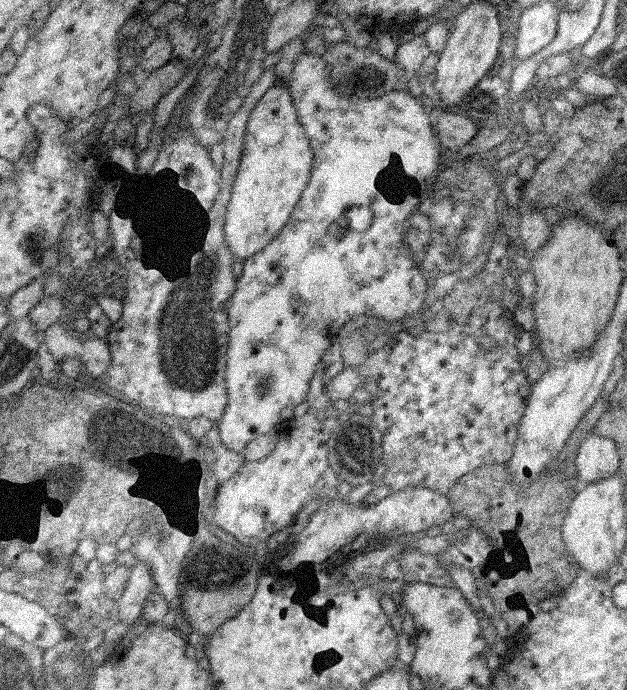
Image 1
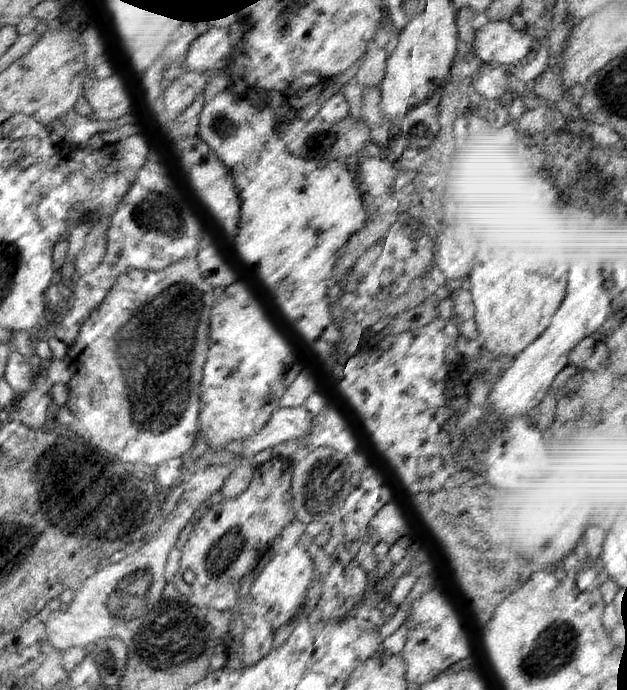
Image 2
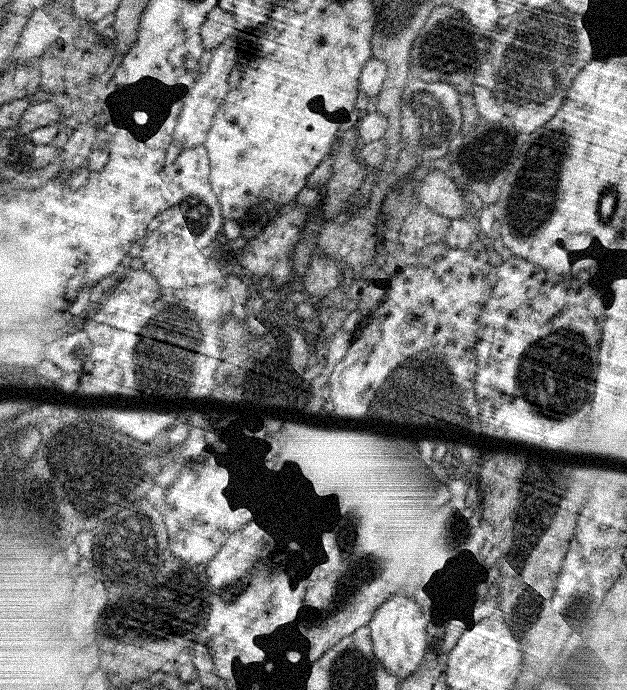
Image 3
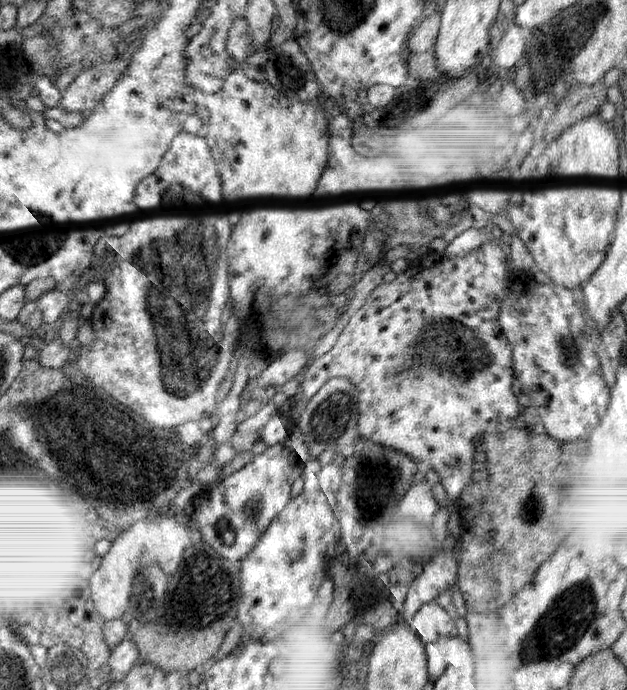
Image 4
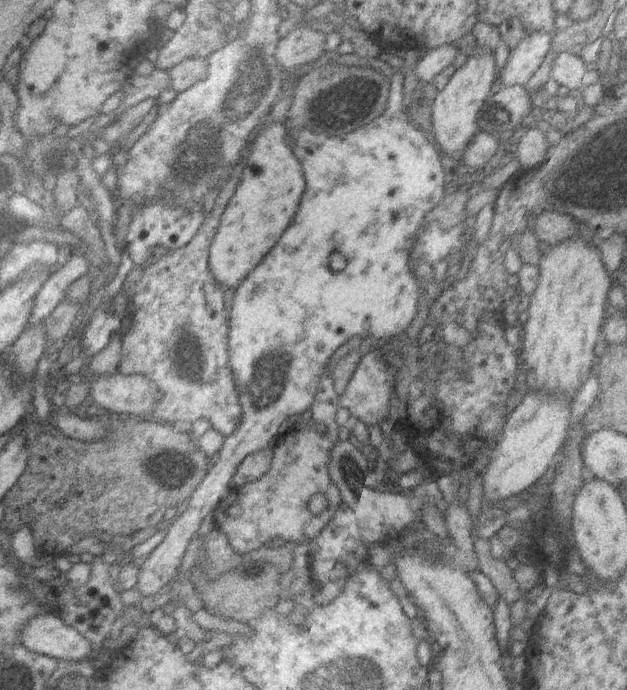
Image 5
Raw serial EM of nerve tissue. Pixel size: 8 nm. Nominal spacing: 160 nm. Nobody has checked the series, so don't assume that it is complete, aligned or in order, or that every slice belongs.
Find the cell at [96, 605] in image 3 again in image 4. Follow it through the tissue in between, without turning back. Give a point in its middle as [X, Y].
[161, 542]

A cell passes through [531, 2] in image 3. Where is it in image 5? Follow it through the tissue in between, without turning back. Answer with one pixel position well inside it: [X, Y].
[526, 59]

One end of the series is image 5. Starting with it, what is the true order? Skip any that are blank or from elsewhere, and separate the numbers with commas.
5, 1, 2, 4, 3

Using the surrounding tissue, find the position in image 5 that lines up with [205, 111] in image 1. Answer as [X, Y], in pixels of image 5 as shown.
[201, 124]

